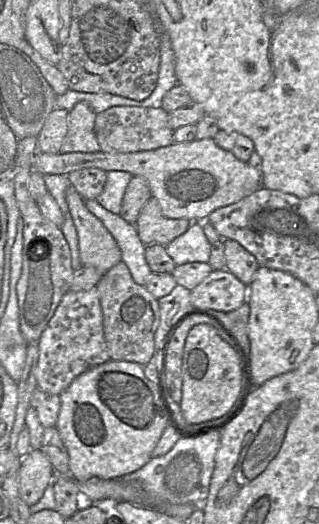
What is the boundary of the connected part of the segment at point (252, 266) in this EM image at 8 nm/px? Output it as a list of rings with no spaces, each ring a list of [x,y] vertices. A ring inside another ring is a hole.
[[[223,239],[226,270],[249,286],[259,264],[255,256],[233,239]]]

